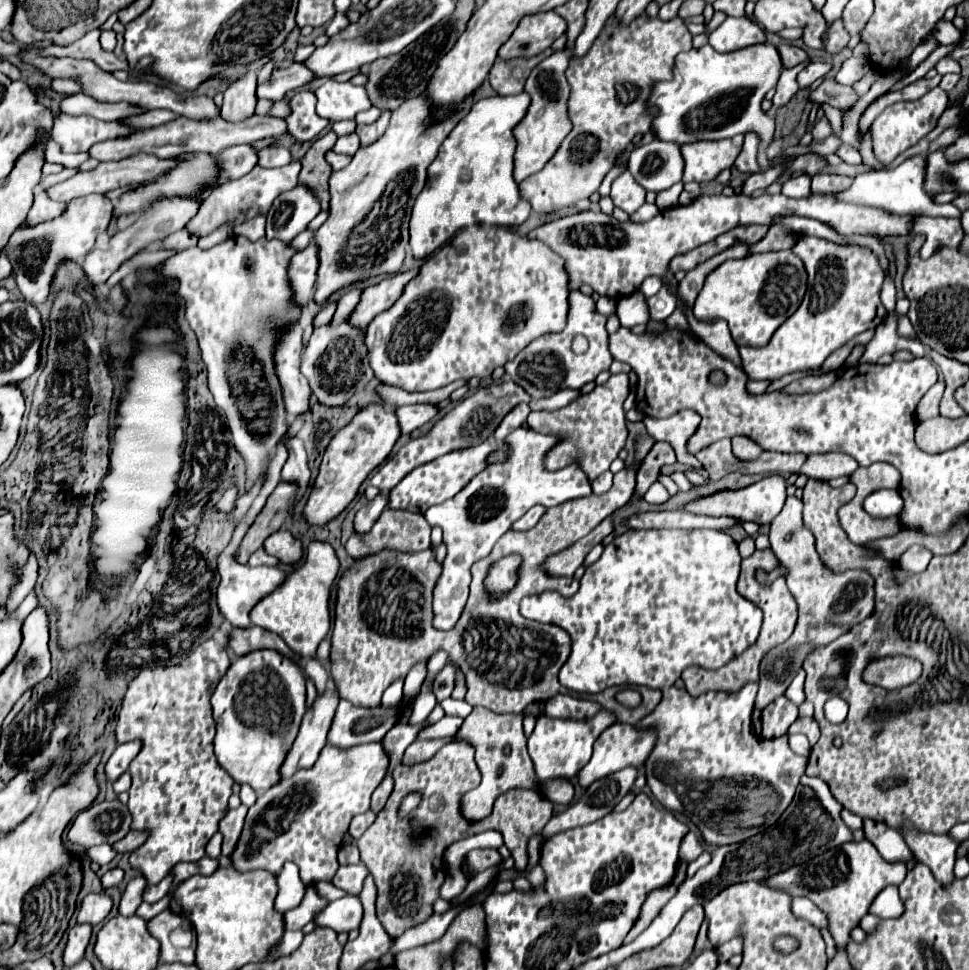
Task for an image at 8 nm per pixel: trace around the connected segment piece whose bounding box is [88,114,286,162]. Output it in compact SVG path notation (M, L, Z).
M180 116L178 120L152 128L152 130L140 130L136 134L130 134L126 138L116 138L116 140L104 140L100 144L94 144L88 154L90 158L96 158L100 162L110 162L110 160L122 160L124 156L134 156L138 152L146 152L146 154L154 154L158 158L174 158L186 152L206 152L216 156L218 152L222 152L228 146L234 144L252 144L256 140L262 138L276 138L286 134L286 122L280 118L268 118L268 116L250 116L248 120L240 120L240 122L228 122L224 118L214 118L214 120L204 120L204 122L196 122L196 120L188 120L184 116Z

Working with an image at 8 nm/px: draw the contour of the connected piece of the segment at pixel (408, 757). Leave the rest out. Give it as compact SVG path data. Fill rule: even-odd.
M418 740L418 742L414 742L412 746L408 746L408 750L404 752L404 764L416 764L416 762L424 762L424 760L428 760L428 758L432 758L434 756L434 752L440 748L442 744L440 742L436 742L436 740ZM428 744L432 744L434 748L426 748Z

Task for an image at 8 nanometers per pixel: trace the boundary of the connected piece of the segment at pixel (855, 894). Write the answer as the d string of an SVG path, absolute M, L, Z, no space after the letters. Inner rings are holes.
M868 840L848 842L840 848L832 848L832 852L824 852L822 856L812 858L800 866L792 866L772 878L766 880L766 886L774 890L784 890L790 896L806 896L810 898L830 922L830 934L836 940L836 948L844 948L850 940L850 930L858 926L858 920L868 914L872 900L880 890L894 884L898 886L906 876L908 866L904 862L886 862L874 844Z

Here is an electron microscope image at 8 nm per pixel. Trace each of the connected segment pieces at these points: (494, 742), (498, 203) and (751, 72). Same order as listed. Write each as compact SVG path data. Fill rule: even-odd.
M474 708L470 716L464 720L460 728L460 736L468 738L468 742L476 750L476 764L482 772L482 784L476 790L470 790L460 800L460 814L464 820L482 820L490 814L490 802L496 800L498 794L504 794L512 788L536 790L544 794L542 782L536 780L532 760L526 752L526 736L522 732L522 714L494 714L486 708Z
M520 92L516 96L492 96L474 102L472 110L456 124L456 128L442 142L436 160L428 168L428 182L418 194L412 216L410 216L410 248L414 258L424 260L442 248L458 230L472 224L494 224L494 226L518 226L530 214L530 204L520 196L518 184L512 178L514 170L514 128L522 122L530 106L530 96Z
M706 44L698 50L692 48L678 54L674 78L652 84L648 96L648 110L656 108L652 114L654 136L682 146L754 132L760 140L758 164L762 168L770 166L766 150L774 138L774 118L762 112L760 102L764 100L764 94L776 86L780 70L780 54L772 44L756 44L730 54L720 54Z

